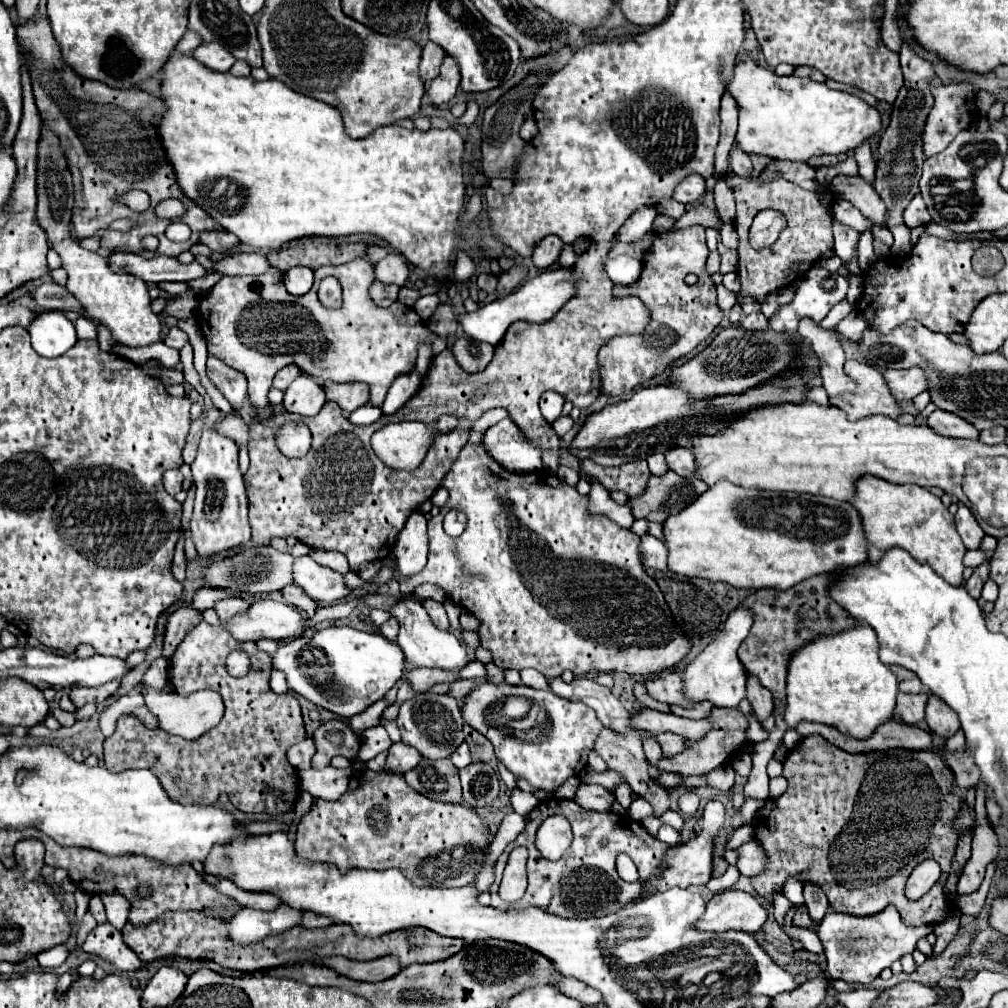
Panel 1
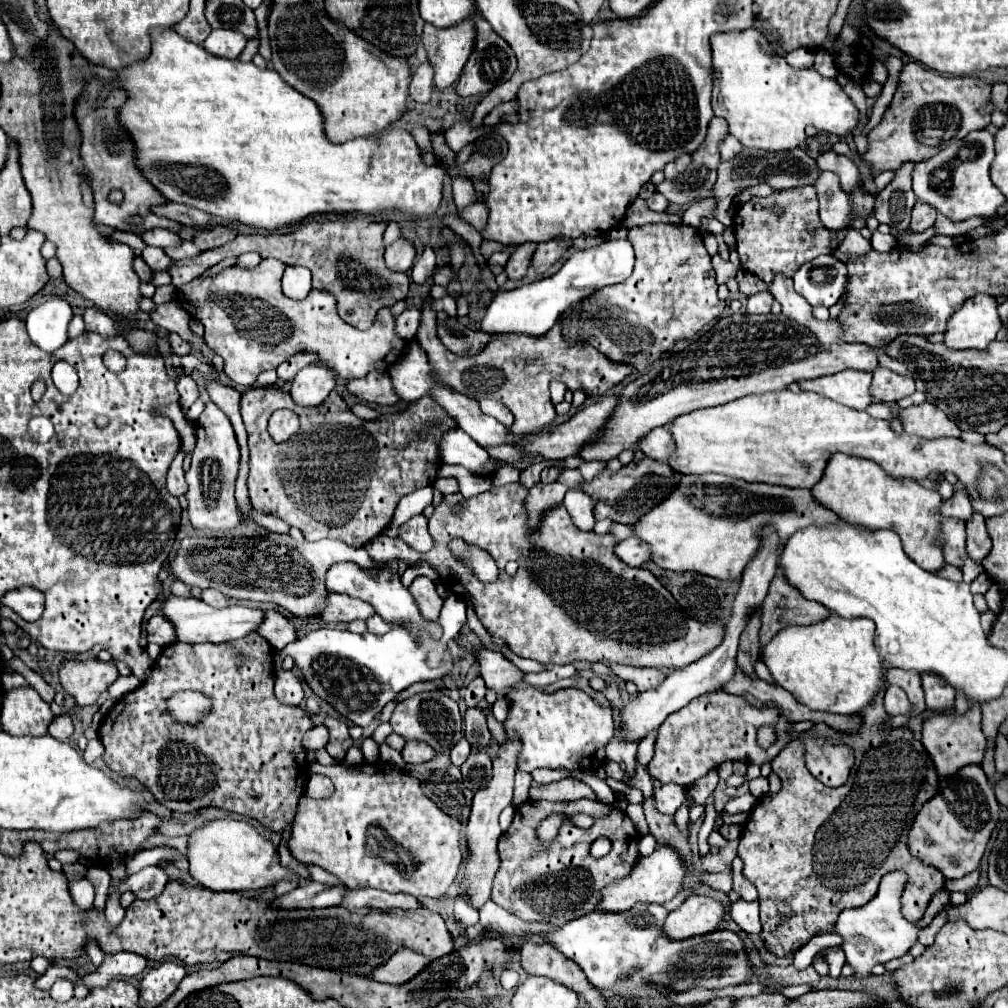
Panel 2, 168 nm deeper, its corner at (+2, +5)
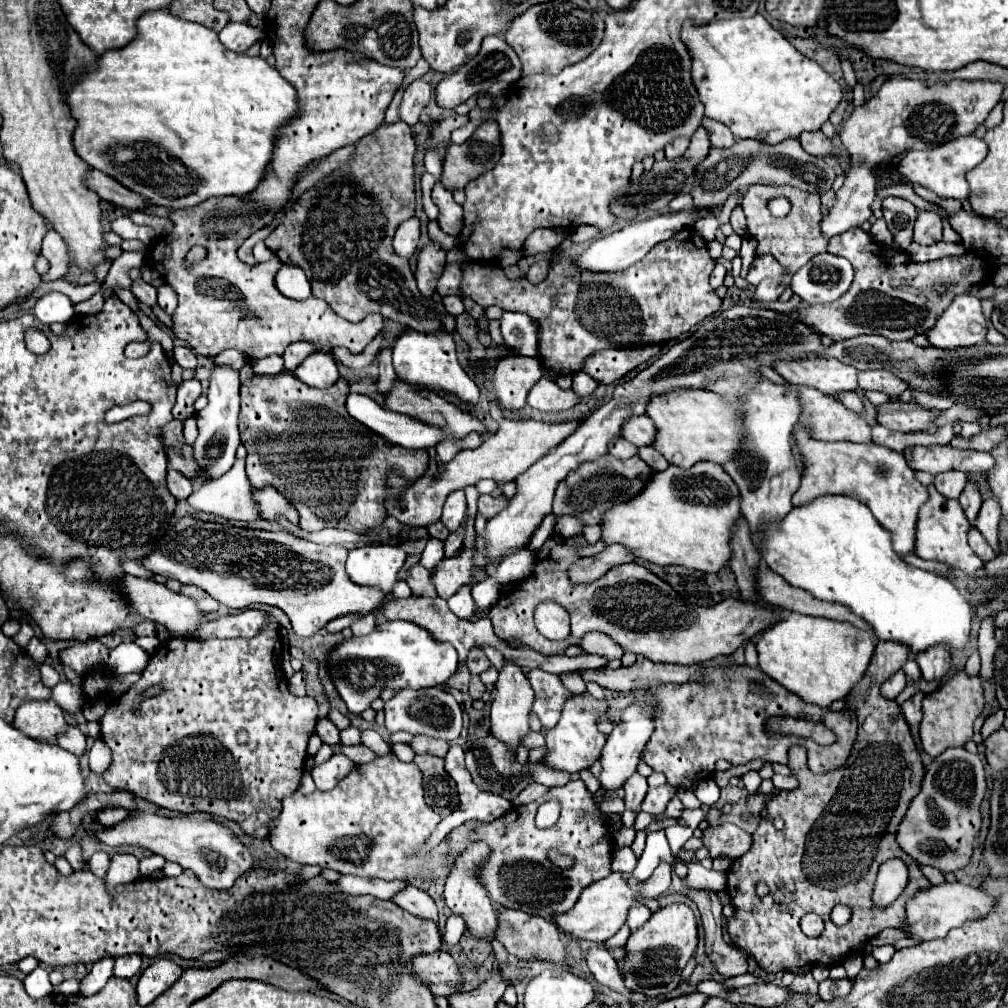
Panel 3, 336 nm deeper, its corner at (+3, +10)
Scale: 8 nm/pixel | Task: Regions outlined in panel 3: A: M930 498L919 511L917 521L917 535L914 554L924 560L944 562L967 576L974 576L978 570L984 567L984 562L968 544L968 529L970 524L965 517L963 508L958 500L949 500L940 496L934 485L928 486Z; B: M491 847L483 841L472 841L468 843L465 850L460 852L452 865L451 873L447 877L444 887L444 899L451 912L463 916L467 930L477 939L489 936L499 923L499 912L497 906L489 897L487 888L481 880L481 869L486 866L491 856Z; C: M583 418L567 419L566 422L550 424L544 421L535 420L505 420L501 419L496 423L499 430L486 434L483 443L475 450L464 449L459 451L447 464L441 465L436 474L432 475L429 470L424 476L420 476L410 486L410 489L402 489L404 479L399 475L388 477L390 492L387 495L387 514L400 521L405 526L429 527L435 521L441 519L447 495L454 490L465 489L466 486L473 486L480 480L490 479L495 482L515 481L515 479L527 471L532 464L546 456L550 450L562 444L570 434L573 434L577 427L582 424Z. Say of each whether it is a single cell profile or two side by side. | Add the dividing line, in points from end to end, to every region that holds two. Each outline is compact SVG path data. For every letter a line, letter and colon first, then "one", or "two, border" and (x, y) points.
A: one
B: one
C: one

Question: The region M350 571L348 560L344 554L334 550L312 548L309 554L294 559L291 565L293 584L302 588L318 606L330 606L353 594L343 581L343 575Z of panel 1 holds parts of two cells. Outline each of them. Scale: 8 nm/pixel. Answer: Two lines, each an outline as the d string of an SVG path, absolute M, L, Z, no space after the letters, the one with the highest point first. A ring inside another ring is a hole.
M312 548L310 550L309 556L321 564L321 566L327 566L342 575L350 571L348 560L344 554L336 552L334 550L322 550L317 548Z
M309 554L294 559L291 577L293 584L302 588L321 607L338 603L353 594L345 585L342 574L317 564Z

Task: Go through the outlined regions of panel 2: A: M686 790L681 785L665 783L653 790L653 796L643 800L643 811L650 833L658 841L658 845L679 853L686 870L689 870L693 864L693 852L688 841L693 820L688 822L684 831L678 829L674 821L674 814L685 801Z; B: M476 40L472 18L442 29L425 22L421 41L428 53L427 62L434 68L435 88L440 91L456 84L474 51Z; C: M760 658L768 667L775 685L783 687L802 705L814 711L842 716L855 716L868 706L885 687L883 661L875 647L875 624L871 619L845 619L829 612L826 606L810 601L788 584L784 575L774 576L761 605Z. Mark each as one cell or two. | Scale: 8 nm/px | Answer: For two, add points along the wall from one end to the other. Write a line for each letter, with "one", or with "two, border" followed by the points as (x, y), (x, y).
A: two, border (653, 796), (653, 803), (657, 810), (673, 815)
B: one
C: two, border (830, 613), (822, 620), (812, 624), (789, 625), (782, 628), (761, 646)

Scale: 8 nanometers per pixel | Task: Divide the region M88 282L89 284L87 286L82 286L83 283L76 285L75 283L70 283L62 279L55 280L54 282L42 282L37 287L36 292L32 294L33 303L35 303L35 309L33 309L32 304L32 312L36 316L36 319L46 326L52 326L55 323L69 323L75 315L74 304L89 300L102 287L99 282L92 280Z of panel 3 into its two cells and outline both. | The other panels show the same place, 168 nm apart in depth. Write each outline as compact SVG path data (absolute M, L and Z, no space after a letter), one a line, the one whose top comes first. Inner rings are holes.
M55 280L54 282L42 282L37 290L32 294L33 300L39 299L40 296L44 294L49 294L49 292L62 292L65 296L69 297L71 302L74 304L81 303L83 301L89 300L93 294L96 294L101 288L99 282L88 281L87 286L82 286L83 283L75 284L64 280Z
M49 292L34 300L33 303L35 303L35 309L32 304L34 316L46 326L69 323L75 315L73 302L62 292Z

